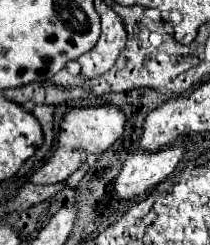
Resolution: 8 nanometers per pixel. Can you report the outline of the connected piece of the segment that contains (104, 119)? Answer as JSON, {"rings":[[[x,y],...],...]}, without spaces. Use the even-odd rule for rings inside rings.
{"rings":[[[117,106],[69,110],[61,122],[59,148],[49,158],[49,162],[31,176],[33,184],[57,184],[61,180],[67,180],[81,164],[89,162],[89,158],[99,158],[103,152],[107,152],[125,134],[125,122],[127,122],[127,118]],[[79,148],[83,148],[83,150],[79,150]]]}

